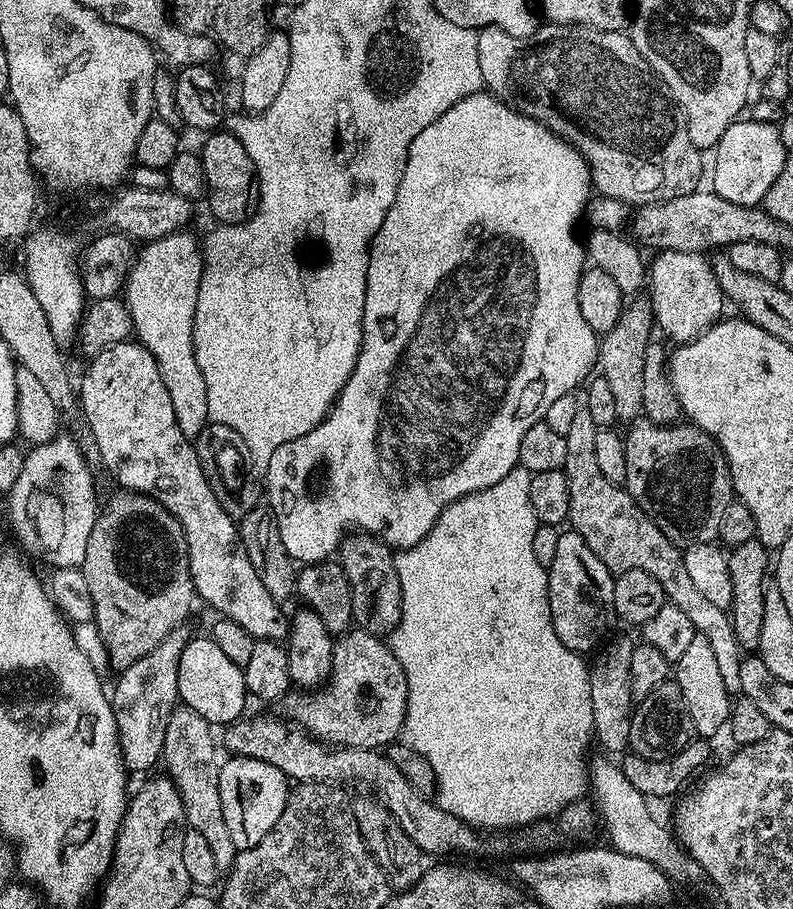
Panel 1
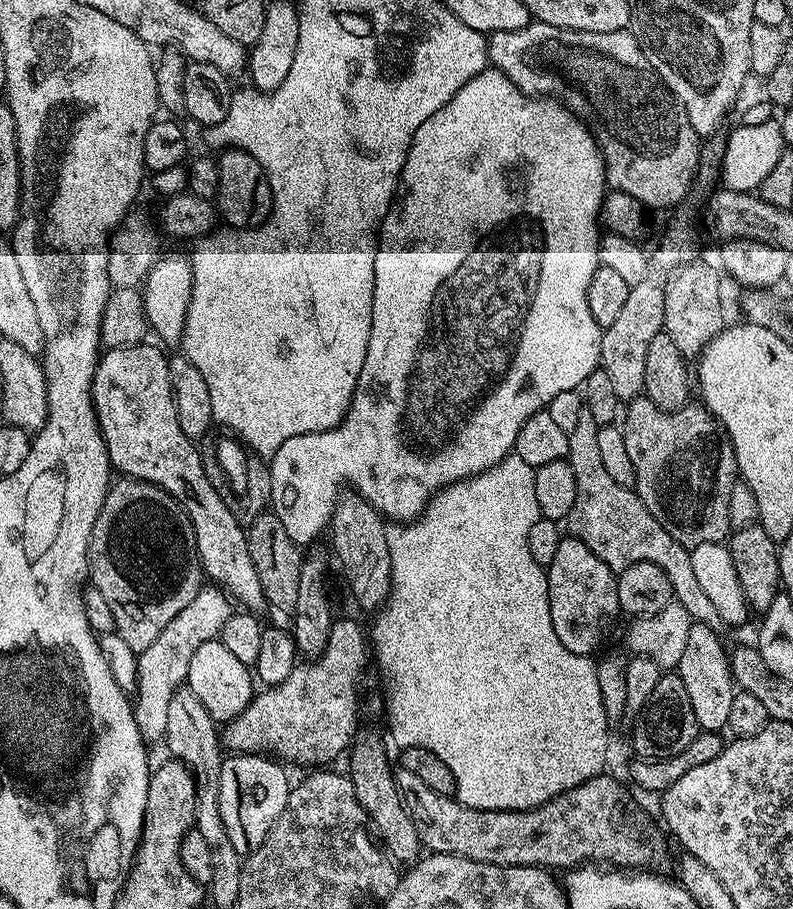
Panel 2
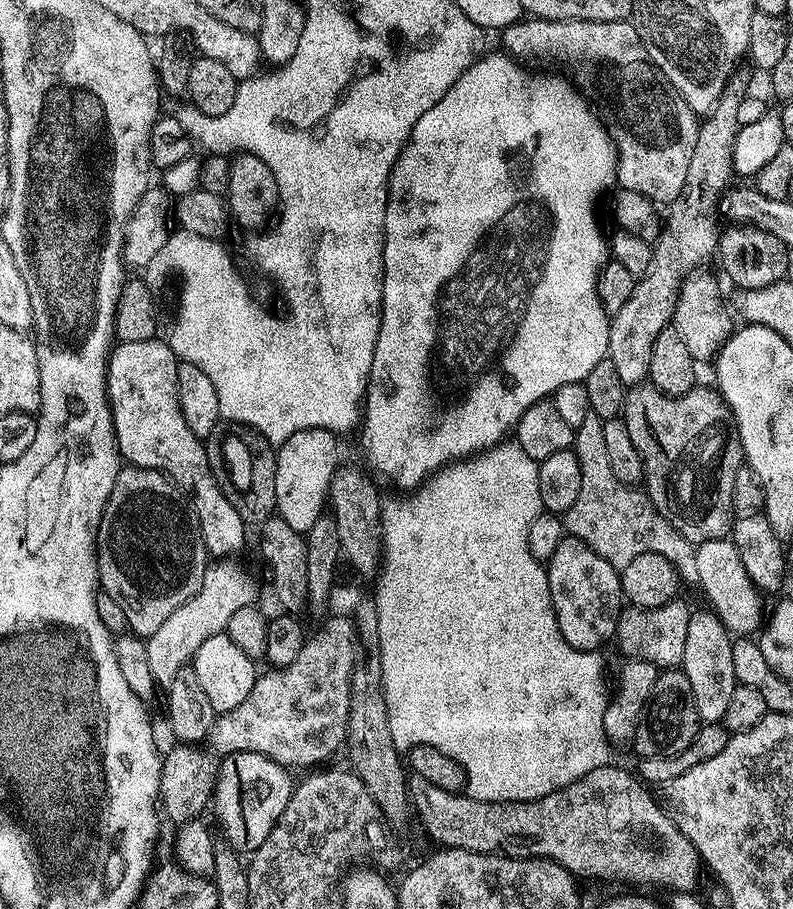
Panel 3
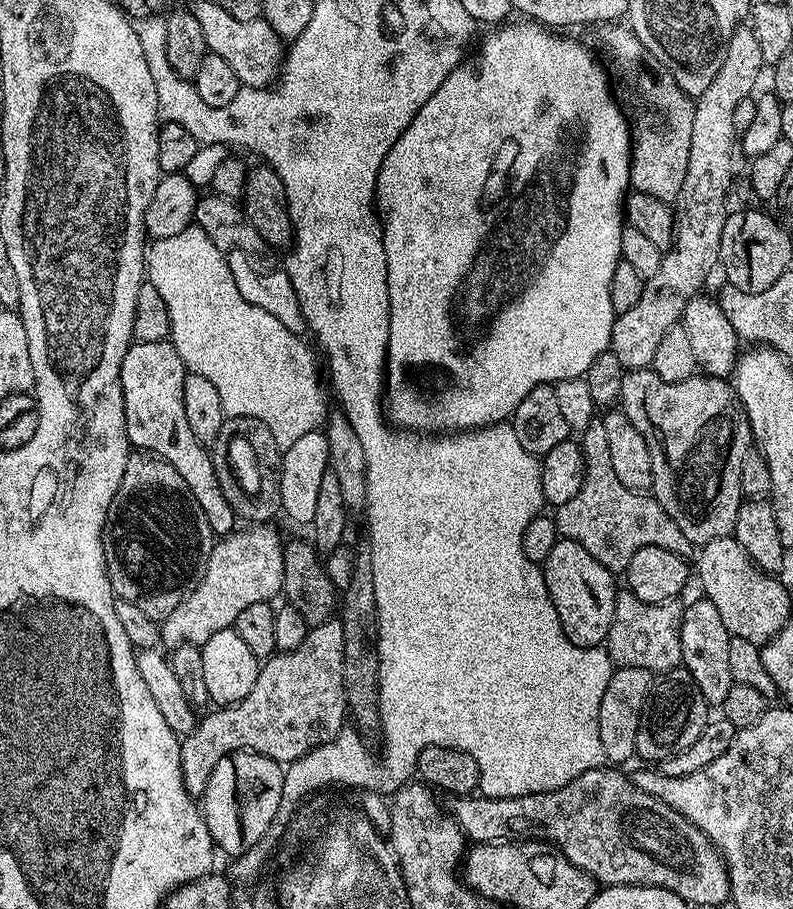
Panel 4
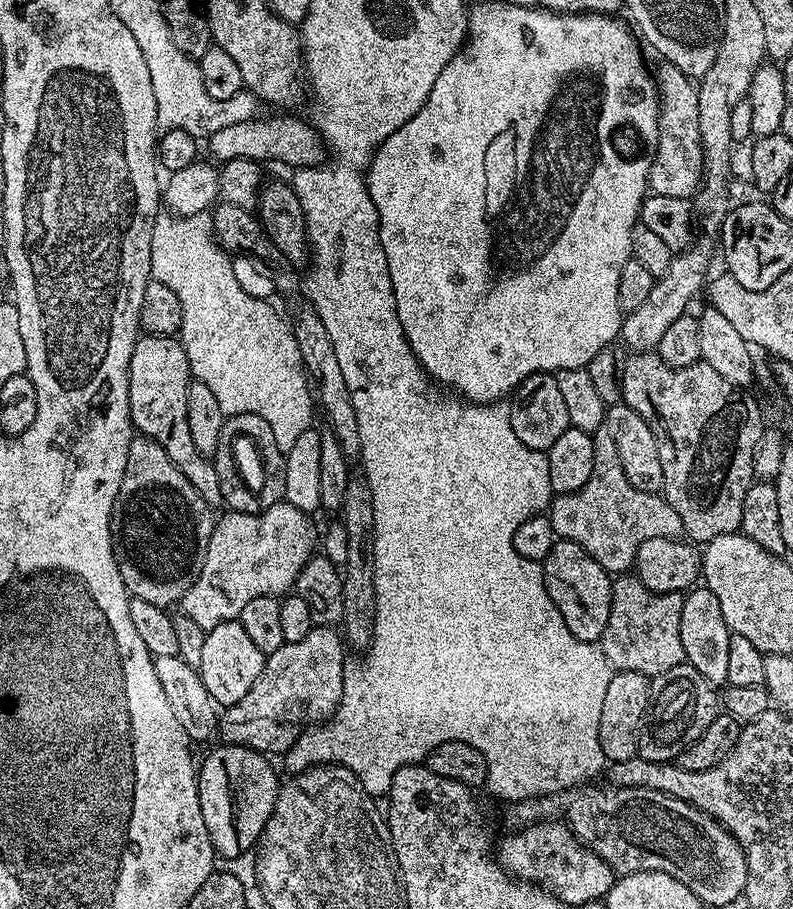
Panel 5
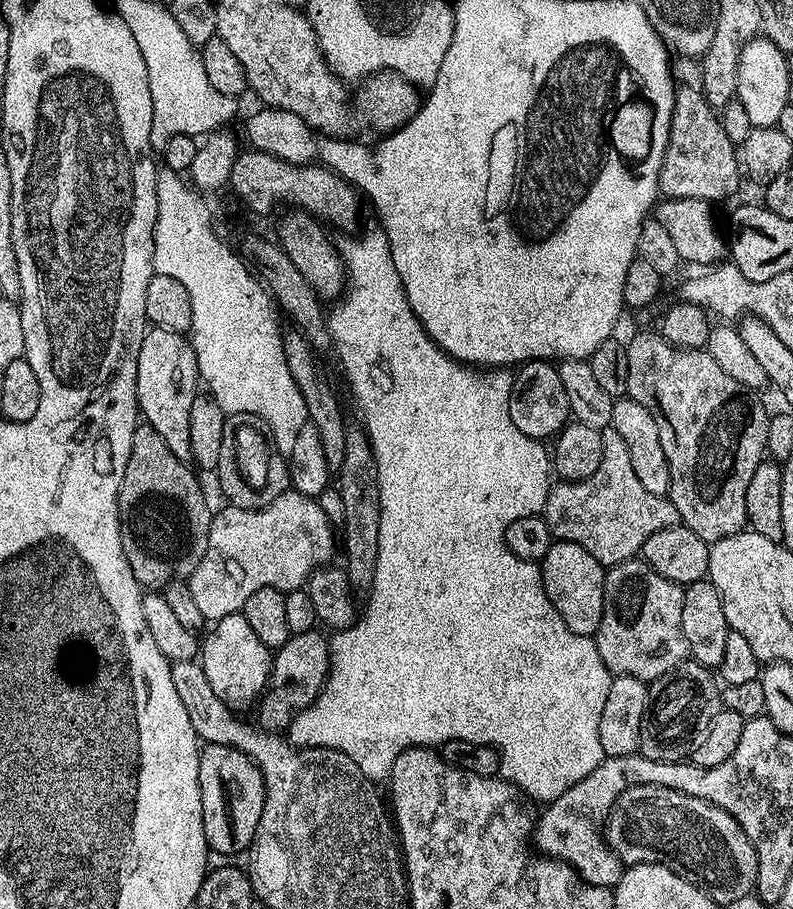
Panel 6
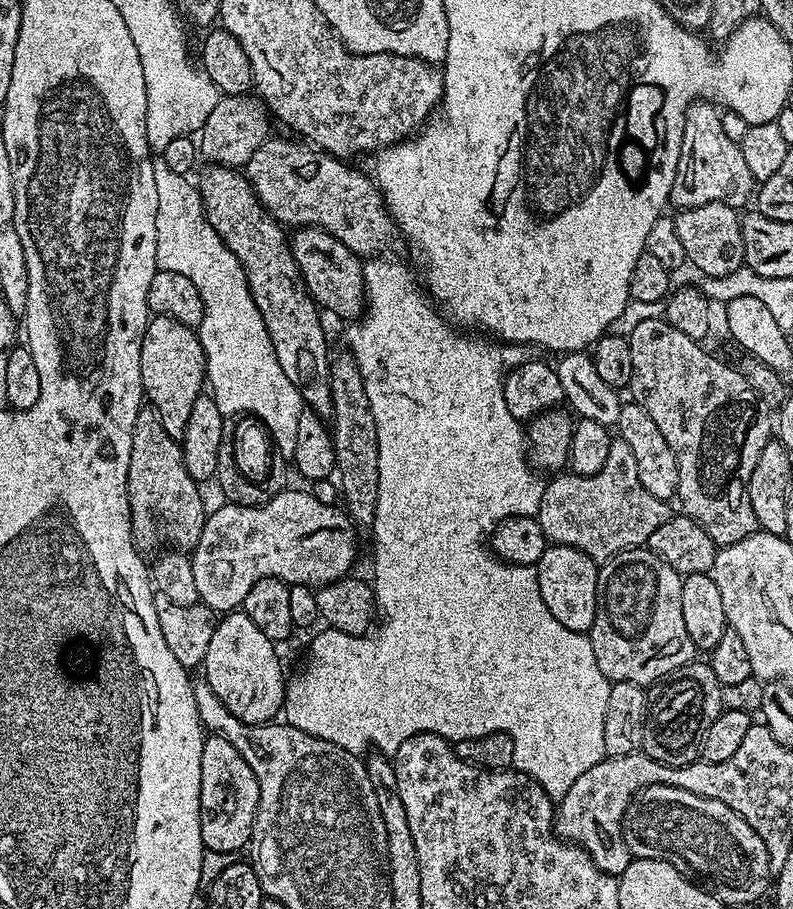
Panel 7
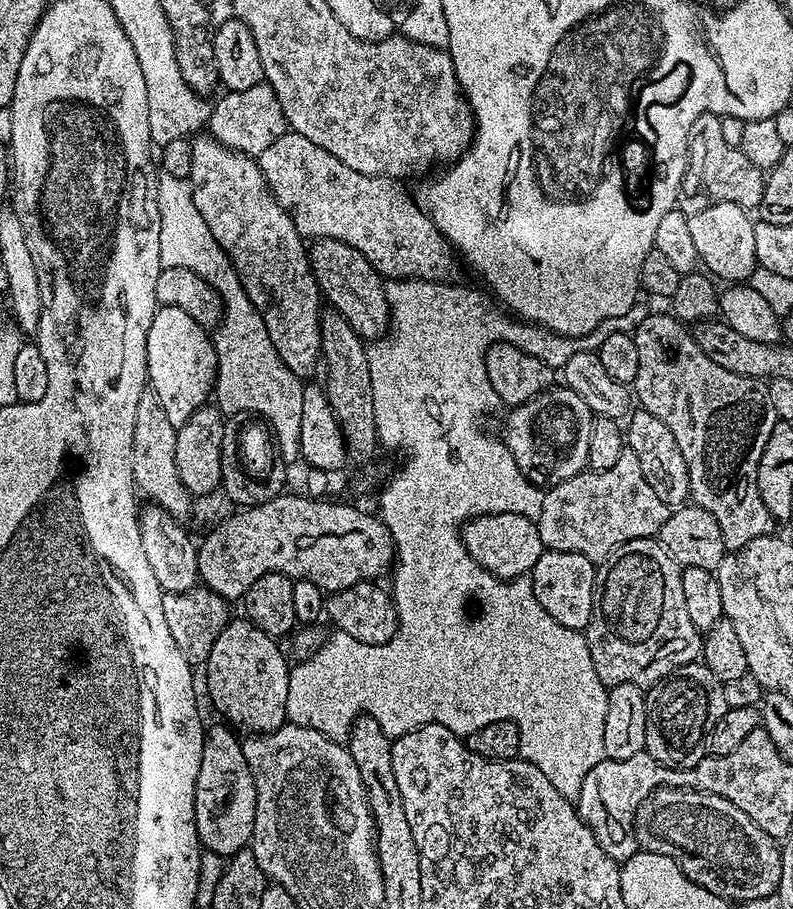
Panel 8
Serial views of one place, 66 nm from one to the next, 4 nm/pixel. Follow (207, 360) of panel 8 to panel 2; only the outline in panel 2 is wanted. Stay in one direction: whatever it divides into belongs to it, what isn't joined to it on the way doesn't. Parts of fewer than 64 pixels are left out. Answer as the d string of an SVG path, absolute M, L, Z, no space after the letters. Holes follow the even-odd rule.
M152 342L135 344L129 348L110 348L101 355L92 379L92 402L96 406L96 417L100 420L108 457L117 473L133 480L157 484L184 507L184 513L190 518L196 535L196 549L203 575L207 579L209 576L212 579L209 581L223 589L237 605L243 606L249 613L259 613L259 608L266 601L266 593L248 549L245 525L240 524L238 518L230 514L230 506L218 498L218 490L210 486L210 478L206 478L206 470L202 470L199 447L190 437L182 434L182 426L178 426L169 363L169 357L164 357Z

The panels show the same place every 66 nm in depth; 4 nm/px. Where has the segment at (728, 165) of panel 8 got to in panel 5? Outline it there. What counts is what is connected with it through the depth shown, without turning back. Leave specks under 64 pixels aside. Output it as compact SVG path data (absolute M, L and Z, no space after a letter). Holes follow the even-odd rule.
M660 60L654 68L656 90L660 98L660 137L648 172L648 186L655 195L688 198L701 187L704 151L698 130L698 94L693 77L682 74L678 66Z

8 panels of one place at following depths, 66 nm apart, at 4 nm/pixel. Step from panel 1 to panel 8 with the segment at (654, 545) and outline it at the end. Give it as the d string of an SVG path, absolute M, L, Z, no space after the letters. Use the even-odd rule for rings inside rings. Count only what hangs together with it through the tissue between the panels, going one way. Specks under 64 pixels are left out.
M625 450L610 470L585 470L574 478L566 478L566 482L551 485L544 492L542 514L535 522L547 551L582 554L599 562L626 542L655 537L669 511L666 502L646 482L638 454Z

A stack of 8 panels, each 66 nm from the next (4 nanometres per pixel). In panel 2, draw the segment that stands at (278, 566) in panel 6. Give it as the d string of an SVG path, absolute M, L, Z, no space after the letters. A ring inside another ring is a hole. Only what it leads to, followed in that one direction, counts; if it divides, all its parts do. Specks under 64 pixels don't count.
M201 587L190 606L180 611L178 618L168 623L166 630L162 630L162 634L158 634L158 638L154 638L154 642L150 642L150 646L146 646L146 650L139 653L136 661L134 711L136 725L145 741L159 741L164 736L170 698L174 697L175 690L187 681L190 658L194 656L194 650L198 650L202 642L217 639L222 626L232 616L233 611L233 601L219 587Z

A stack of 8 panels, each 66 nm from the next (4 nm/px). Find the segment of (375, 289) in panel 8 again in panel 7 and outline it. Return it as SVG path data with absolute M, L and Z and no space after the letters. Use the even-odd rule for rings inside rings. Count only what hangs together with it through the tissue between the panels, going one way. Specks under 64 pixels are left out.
M297 227L291 233L290 243L300 278L317 309L337 316L343 322L360 319L364 314L366 301L364 299L364 264L361 257L354 255L338 238L326 234L321 228Z

